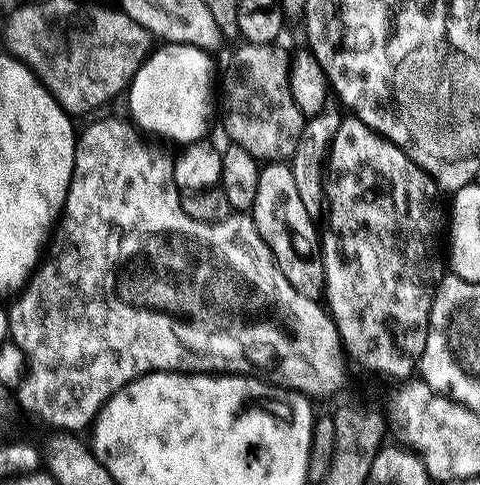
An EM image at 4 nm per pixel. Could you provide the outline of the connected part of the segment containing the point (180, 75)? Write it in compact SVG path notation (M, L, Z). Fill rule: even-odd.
M166 43L151 52L127 89L132 123L145 132L174 140L177 146L198 143L209 128L209 103L215 100L213 60L209 56L206 49L190 44Z

